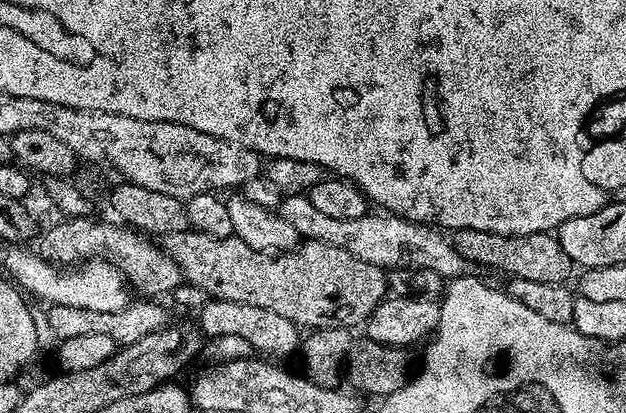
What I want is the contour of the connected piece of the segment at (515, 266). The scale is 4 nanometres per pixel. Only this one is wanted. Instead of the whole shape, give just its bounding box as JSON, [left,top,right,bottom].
[452,229,576,285]

